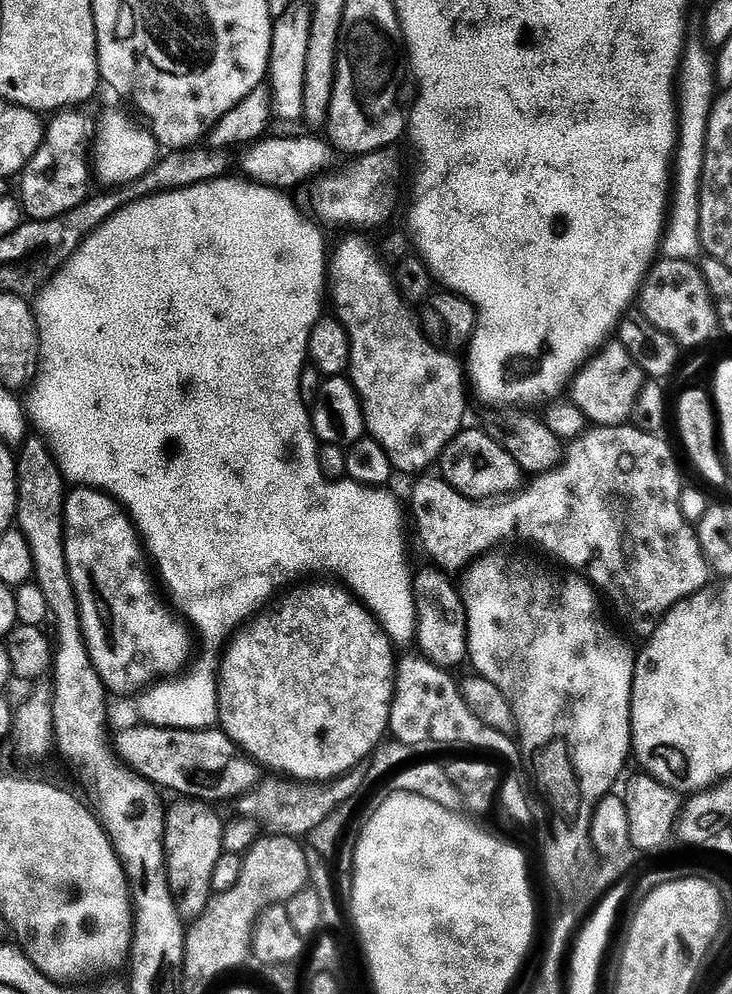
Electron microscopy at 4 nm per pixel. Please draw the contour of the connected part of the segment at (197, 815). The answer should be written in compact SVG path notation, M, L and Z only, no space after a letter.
M191 798L177 799L177 804L167 805L166 815L162 820L162 847L168 859L168 881L176 906L185 921L191 922L202 914L214 893L212 879L214 865L225 852L224 830L225 821L215 812L211 803Z

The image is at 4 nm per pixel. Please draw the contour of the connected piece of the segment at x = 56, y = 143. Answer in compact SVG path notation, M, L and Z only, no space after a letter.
M64 110L51 117L43 144L19 173L18 199L29 221L57 220L89 199L90 124L88 128L87 118L76 112L79 111Z

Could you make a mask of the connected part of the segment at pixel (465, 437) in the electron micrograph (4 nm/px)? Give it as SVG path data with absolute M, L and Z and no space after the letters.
M467 428L457 432L444 453L438 457L442 479L458 494L477 502L492 502L519 493L525 487L526 474L504 449L503 443L476 428Z

